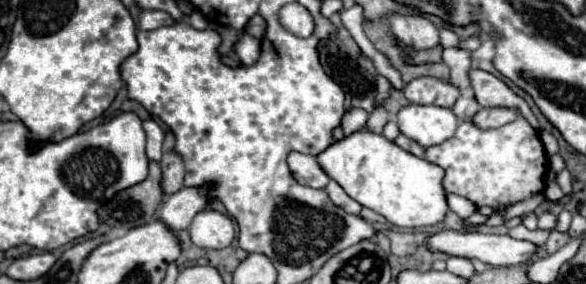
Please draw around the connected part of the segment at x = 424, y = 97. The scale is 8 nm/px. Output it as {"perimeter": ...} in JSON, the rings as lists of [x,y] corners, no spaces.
{"perimeter":[[[419,77],[413,79],[405,89],[405,97],[409,103],[417,105],[439,105],[439,107],[453,107],[459,99],[461,91],[447,81],[433,79],[433,77]]]}

